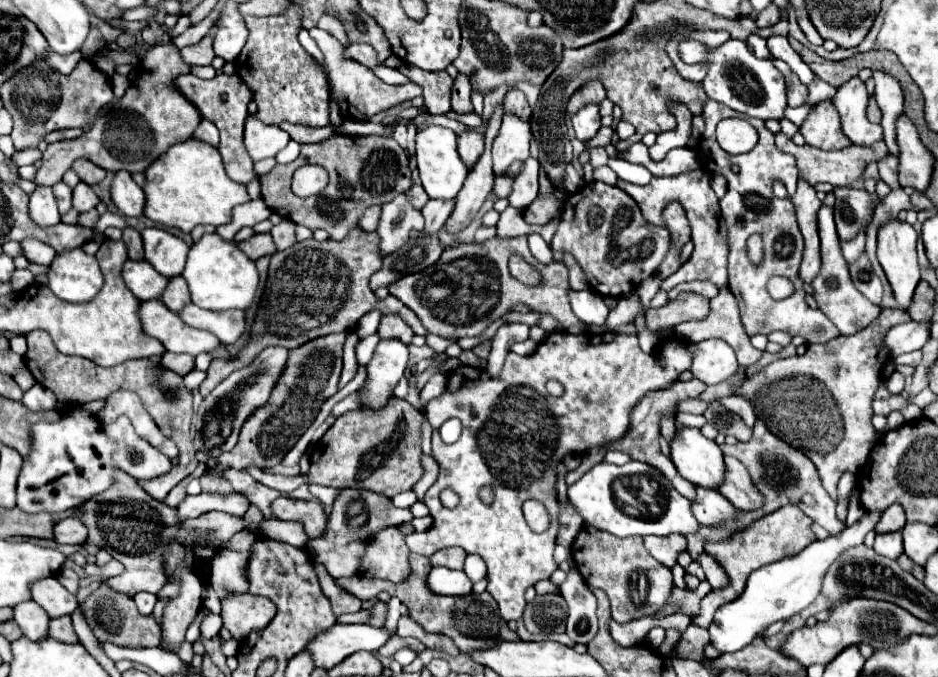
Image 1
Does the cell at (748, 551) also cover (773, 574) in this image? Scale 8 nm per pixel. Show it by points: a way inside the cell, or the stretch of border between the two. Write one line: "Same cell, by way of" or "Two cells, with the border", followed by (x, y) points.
Two cells, with the border (739, 597), (745, 589), (749, 576), (755, 570), (773, 564), (773, 562), (784, 560), (789, 556), (794, 556), (804, 549)

